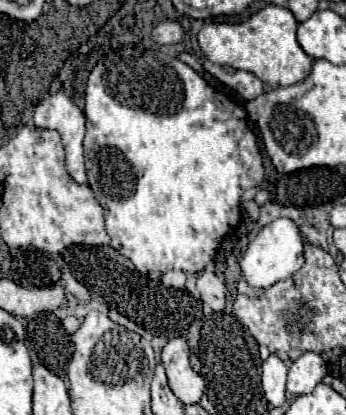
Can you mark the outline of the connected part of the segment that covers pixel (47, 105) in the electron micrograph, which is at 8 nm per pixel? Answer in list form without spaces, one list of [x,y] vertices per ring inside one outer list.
[[[58,92],[36,104],[32,120],[40,128],[52,128],[62,134],[68,174],[78,184],[86,184],[84,150],[82,150],[82,138],[84,138],[82,110],[64,92]]]

